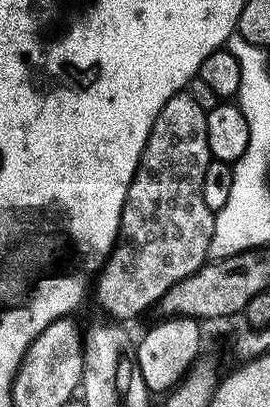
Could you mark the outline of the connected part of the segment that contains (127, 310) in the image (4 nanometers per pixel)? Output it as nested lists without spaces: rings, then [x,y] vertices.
[[[179,93],[170,98],[160,109],[148,141],[134,170],[130,188],[124,201],[124,209],[118,226],[118,240],[110,256],[97,272],[98,303],[107,311],[107,316],[118,321],[134,319],[141,311],[153,308],[172,285],[184,281],[196,273],[211,258],[210,242],[214,232],[215,212],[204,205],[204,169],[212,161],[206,136],[206,111],[192,96]]]

